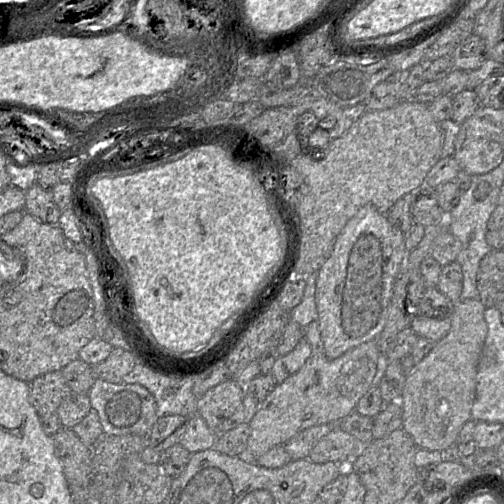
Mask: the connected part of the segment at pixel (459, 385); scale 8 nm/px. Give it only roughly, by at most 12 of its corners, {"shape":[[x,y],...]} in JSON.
{"shape":[[479,299],[405,380],[401,429],[446,450],[471,420],[488,331]]}

